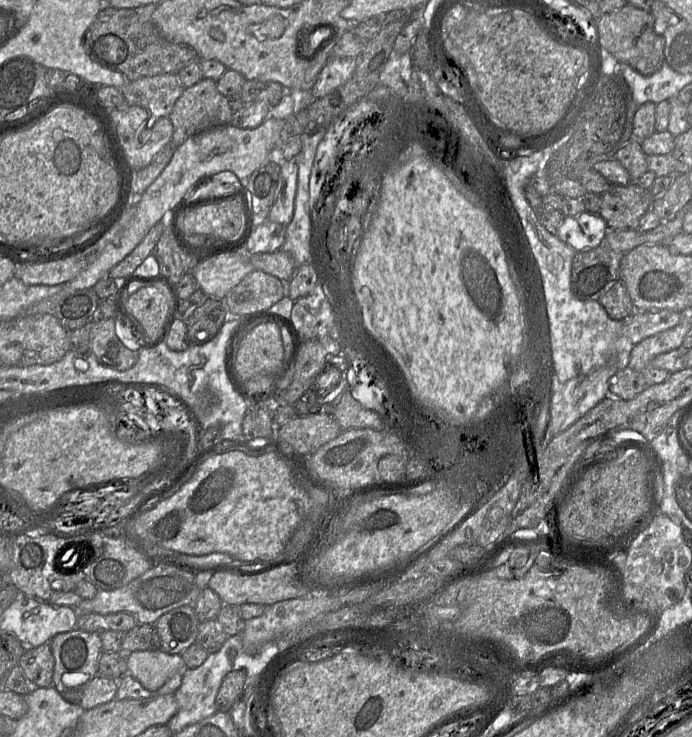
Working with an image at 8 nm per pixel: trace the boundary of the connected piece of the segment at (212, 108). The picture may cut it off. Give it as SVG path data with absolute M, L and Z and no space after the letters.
M203 78L184 89L168 116L174 127L172 142L178 147L194 134L219 125L231 124L233 112L228 98L218 91L217 81Z

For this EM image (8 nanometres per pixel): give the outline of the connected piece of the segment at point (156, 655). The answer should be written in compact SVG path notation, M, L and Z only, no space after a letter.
M132 651L126 657L128 673L145 689L155 691L178 671L186 670L179 654L155 651Z

